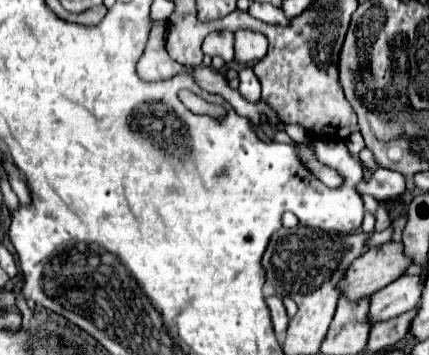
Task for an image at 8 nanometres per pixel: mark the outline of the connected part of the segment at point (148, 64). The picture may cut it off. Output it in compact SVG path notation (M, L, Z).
M166 21L152 23L150 39L148 39L146 49L136 65L136 73L144 81L162 81L162 79L170 79L170 77L176 77L178 73L186 71L184 65L178 65L166 53L164 37L166 37Z

